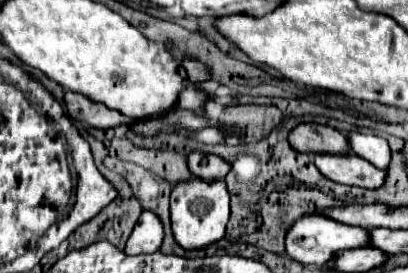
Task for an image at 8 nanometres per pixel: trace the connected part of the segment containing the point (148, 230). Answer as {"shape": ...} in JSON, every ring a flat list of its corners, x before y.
{"shape":[[145,210,139,218,139,222,135,224,129,240,127,240,127,246,125,246,125,254,151,254,151,252,157,252,159,246,163,242,163,224,161,220]]}

